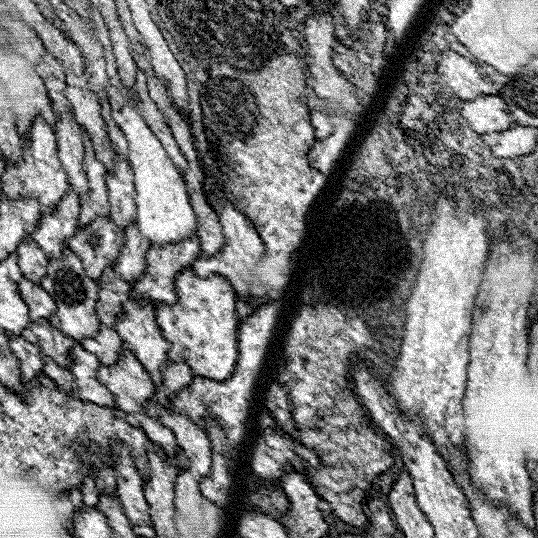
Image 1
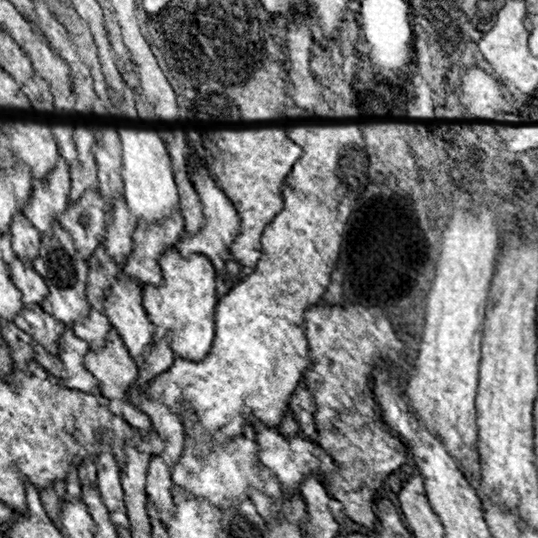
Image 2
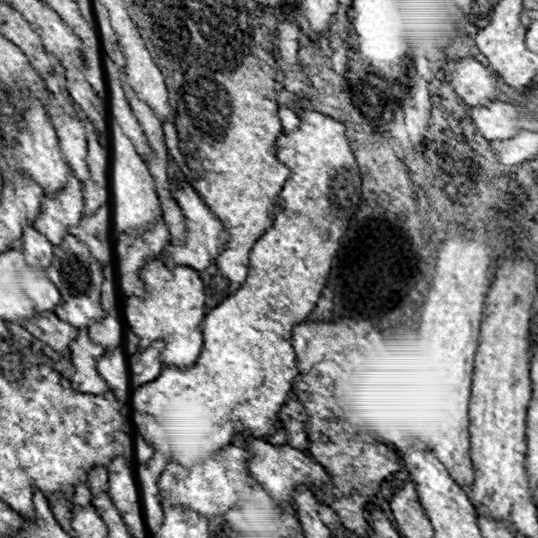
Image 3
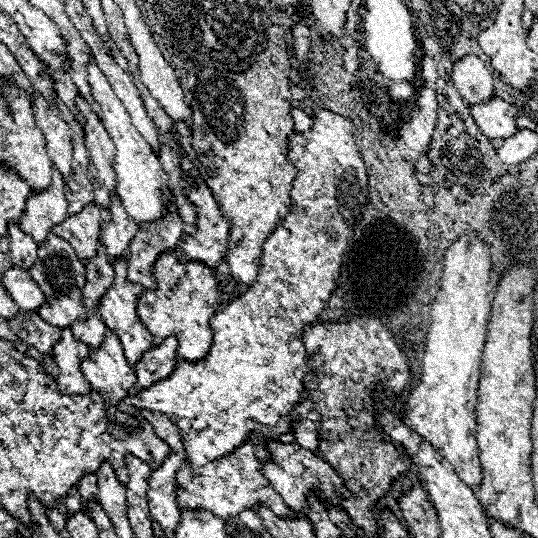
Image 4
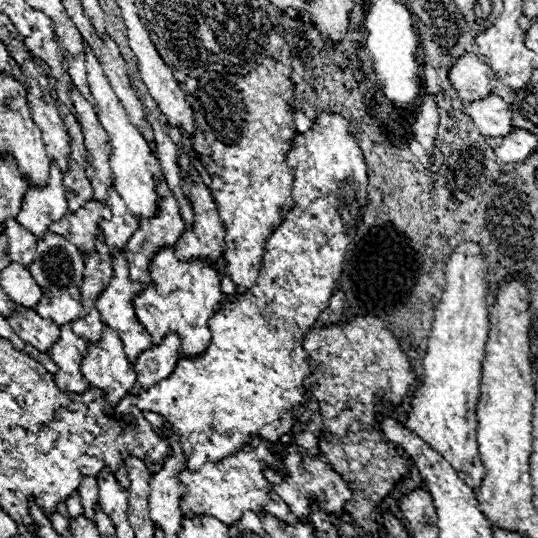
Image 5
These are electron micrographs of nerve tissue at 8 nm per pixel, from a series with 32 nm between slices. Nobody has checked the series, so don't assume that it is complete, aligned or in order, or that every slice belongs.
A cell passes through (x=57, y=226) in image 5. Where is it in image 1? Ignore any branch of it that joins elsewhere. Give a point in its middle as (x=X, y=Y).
(x=98, y=245)

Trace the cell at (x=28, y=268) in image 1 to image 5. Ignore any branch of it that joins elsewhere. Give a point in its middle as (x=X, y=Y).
(x=22, y=245)

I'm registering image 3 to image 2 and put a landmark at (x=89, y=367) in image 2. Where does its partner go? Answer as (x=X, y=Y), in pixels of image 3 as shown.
(x=103, y=372)

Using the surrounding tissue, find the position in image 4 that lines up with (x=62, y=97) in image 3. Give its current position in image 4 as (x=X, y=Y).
(x=50, y=99)

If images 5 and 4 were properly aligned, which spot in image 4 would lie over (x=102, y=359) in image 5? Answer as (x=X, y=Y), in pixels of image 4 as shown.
(x=102, y=359)

